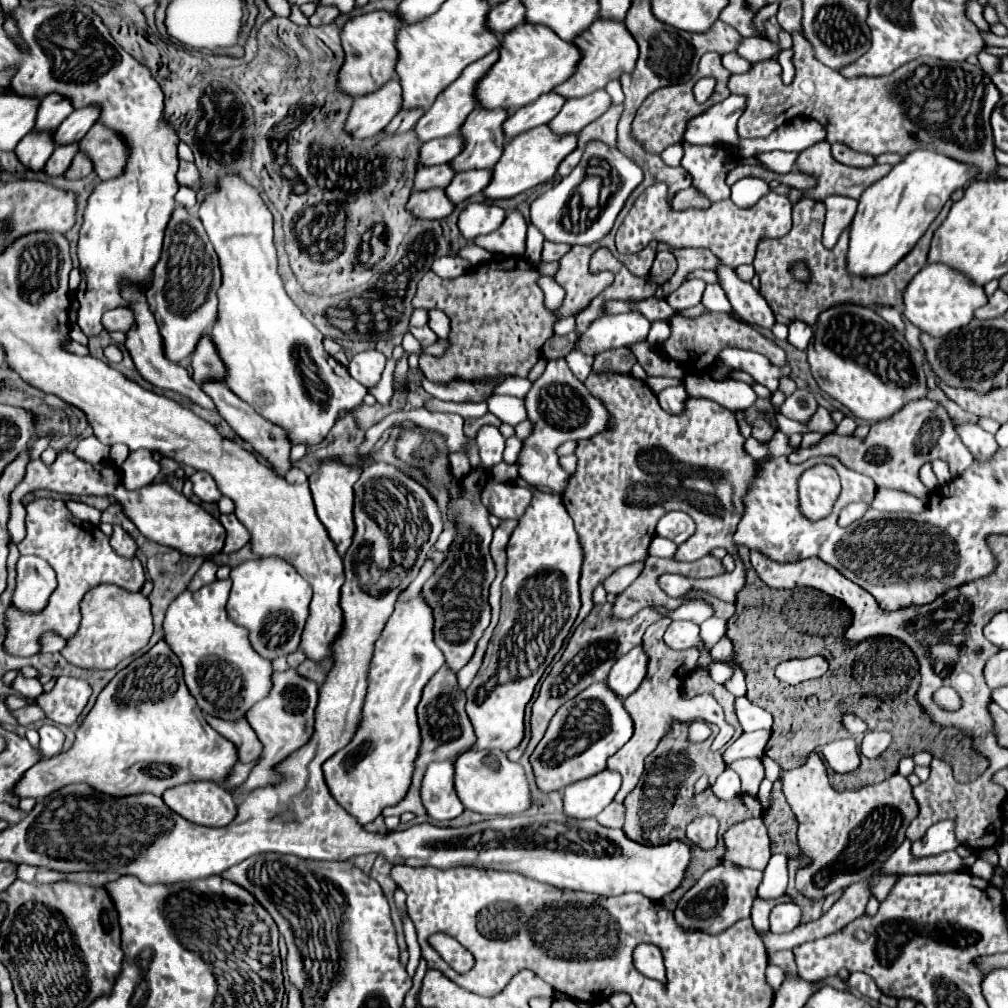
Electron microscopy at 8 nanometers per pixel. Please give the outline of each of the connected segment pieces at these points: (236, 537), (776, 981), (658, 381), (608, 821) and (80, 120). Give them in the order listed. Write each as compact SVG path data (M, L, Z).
M222 514L222 516L220 516L220 522L222 522L222 526L224 526L226 532L228 532L228 536L226 536L226 546L224 546L224 552L226 552L226 554L240 550L240 548L250 540L248 530L238 522L238 518L236 518L234 514L226 514L226 516Z
M768 966L768 970L766 970L766 980L768 980L768 984L772 986L772 990L774 992L778 992L780 990L780 986L782 986L782 982L784 982L784 970L780 968L780 966Z
M648 377L645 381L649 388L655 393L661 391L661 389L669 386L682 385L684 384L684 378L668 378L668 377Z
M612 802L608 804L608 808L604 808L604 812L596 820L606 828L620 828L624 824L624 806Z
M88 106L88 108L80 108L80 110L74 110L66 120L62 120L62 124L52 132L52 140L56 146L62 146L62 144L74 144L78 142L86 132L88 128L96 122L98 118L98 108L96 106Z

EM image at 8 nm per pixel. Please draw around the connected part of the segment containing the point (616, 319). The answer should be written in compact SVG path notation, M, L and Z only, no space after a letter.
M638 312L602 316L588 326L586 334L580 336L575 348L588 355L596 356L612 348L644 342L650 332L650 326L652 324Z

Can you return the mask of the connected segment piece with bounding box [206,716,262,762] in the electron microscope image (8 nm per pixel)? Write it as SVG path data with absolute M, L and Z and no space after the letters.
M206 716L206 722L238 748L240 762L252 762L262 754L262 744L246 720L218 720L216 716Z

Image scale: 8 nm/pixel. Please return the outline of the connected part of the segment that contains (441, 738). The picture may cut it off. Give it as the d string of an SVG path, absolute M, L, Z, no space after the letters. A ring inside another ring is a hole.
M442 666L440 672L434 674L430 678L430 682L424 686L424 692L422 692L422 698L418 704L418 724L422 728L422 748L418 750L418 760L414 762L412 784L406 792L406 796L396 806L382 810L382 816L400 816L404 812L414 812L416 816L424 816L426 812L420 802L420 782L426 772L426 766L430 762L438 762L438 760L452 760L458 754L470 750L476 742L474 728L468 720L468 714L464 712L464 692L458 690L456 676L446 666Z

